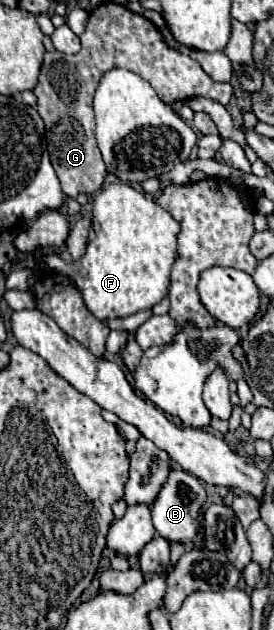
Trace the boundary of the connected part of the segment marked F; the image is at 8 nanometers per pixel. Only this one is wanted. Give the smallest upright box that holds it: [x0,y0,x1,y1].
[71,184,181,320]

